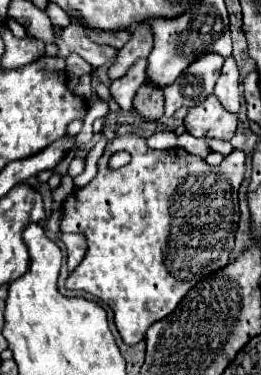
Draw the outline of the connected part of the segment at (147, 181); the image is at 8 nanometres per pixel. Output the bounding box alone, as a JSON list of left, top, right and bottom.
[60,133,242,345]

